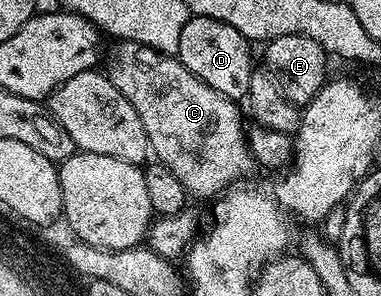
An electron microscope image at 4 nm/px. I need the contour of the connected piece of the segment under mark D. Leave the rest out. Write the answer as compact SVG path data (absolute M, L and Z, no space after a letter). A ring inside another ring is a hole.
M189 16L186 27L182 27L182 39L178 39L178 51L175 56L180 58L198 79L202 79L214 91L222 91L230 100L240 103L247 98L250 91L250 79L254 72L252 66L252 49L247 37L243 37L234 27L209 17Z

